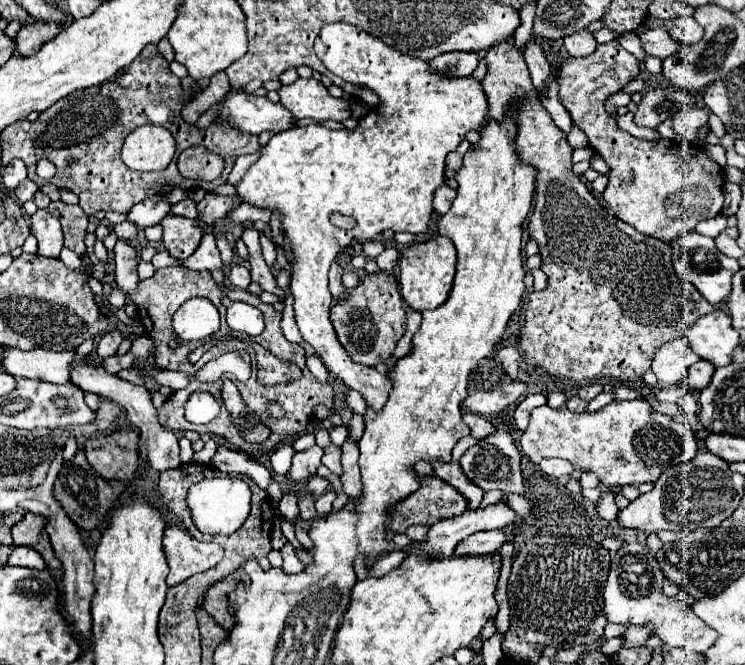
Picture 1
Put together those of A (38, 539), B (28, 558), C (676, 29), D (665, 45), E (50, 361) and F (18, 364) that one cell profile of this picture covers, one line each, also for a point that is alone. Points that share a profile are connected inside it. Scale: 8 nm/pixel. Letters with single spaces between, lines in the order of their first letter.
A
B
C
D
E F

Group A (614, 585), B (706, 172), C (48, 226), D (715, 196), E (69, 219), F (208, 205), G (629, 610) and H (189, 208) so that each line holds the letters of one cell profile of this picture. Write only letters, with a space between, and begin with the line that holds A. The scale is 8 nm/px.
A G
B D
C
E
F
H

